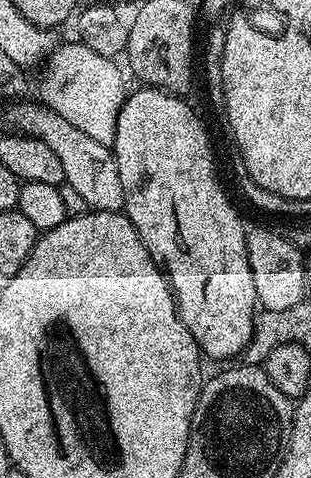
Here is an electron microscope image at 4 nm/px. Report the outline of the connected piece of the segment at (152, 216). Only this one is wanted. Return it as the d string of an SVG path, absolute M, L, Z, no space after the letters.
M141 86L139 88L141 91L136 91L125 98L122 109L118 113L118 125L116 126L116 136L114 141L110 144L112 149L112 154L116 157L116 164L118 165L118 177L122 177L122 193L124 194L124 210L123 214L127 215L128 219L134 225L134 229L138 229L138 237L142 237L142 241L146 245L146 249L150 253L150 257L154 257L154 261L160 264L165 275L168 276L168 286L172 288L172 294L176 297L176 312L180 314L180 320L186 325L186 329L190 329L190 333L194 337L194 341L200 347L201 356L205 360L208 359L228 359L224 361L232 361L235 355L238 357L243 356L248 348L248 343L251 341L253 320L258 314L258 304L256 302L256 290L254 289L254 273L250 273L250 261L248 260L248 254L246 253L246 226L240 220L240 215L236 212L236 207L234 204L228 200L228 195L224 192L224 187L220 184L220 179L216 176L216 159L212 156L212 146L214 145L213 140L209 139L166 139L166 125L164 125L164 117L162 117L162 97L160 97L159 87Z

